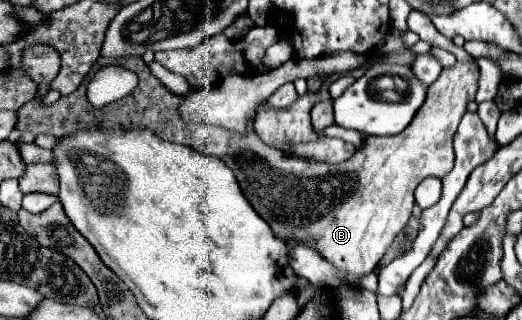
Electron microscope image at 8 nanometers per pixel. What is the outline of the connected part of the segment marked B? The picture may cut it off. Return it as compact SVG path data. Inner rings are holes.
M100 56L78 90L70 96L62 96L54 104L44 104L42 94L38 94L34 100L24 104L24 108L16 112L16 130L60 138L78 128L96 124L106 128L146 128L162 140L186 144L198 152L216 156L234 172L242 194L258 216L270 224L276 238L288 242L296 240L314 248L336 270L344 272L344 286L358 288L360 280L378 268L394 238L404 230L414 208L416 186L428 176L442 178L454 168L452 138L466 114L466 104L474 100L478 92L478 80L480 68L476 62L456 62L452 68L444 68L436 84L428 88L420 112L416 112L412 124L404 132L396 136L368 136L354 158L340 164L308 164L306 160L284 156L256 136L252 120L248 120L250 128L244 134L204 124L186 124L178 110L184 96L172 94L156 76L152 76L140 56ZM106 64L130 68L138 74L140 82L130 96L104 108L94 108L86 98L86 86L94 72Z

